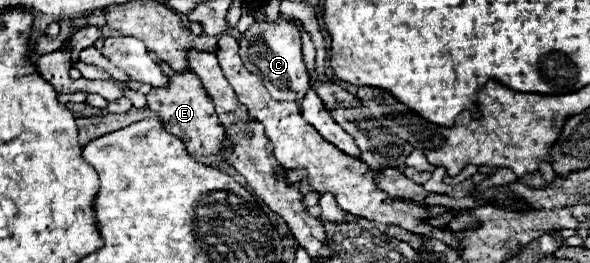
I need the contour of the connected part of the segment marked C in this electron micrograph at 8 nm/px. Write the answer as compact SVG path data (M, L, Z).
M276 18L274 22L268 20L256 20L240 38L240 58L248 72L256 74L270 96L274 100L300 100L306 94L306 88L310 86L310 78L306 74L304 62L302 62L302 48L300 48L300 30L296 26L296 20L288 18Z

